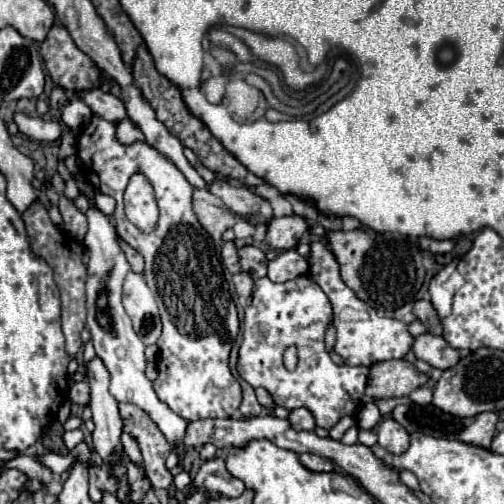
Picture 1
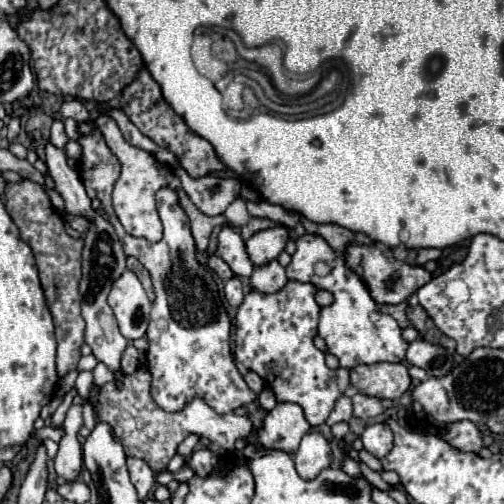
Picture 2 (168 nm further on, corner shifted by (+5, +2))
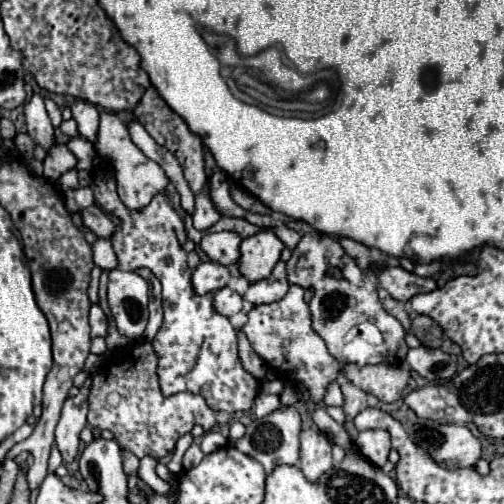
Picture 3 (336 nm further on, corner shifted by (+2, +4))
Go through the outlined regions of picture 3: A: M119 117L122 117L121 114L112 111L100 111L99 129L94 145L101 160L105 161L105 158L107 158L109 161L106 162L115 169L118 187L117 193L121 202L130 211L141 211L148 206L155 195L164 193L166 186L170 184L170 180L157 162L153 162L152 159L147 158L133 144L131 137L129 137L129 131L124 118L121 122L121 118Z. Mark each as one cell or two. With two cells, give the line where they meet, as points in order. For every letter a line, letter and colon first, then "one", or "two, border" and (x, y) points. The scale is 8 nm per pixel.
A: one

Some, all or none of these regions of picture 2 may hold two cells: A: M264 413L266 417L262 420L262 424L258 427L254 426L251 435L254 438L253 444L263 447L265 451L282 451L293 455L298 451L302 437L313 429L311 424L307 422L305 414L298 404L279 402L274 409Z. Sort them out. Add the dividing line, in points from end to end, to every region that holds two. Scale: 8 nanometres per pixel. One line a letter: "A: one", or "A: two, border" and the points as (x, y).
A: one

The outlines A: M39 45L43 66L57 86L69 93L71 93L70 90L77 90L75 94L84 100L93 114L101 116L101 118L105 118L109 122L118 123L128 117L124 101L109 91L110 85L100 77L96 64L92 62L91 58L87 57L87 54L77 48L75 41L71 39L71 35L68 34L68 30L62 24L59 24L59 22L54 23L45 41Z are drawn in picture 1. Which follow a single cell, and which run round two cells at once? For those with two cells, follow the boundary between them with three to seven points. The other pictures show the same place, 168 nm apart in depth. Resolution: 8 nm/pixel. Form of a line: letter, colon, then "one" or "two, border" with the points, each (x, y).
A: two, border (108, 91), (103, 90), (98, 85), (94, 85), (84, 89), (78, 95)

